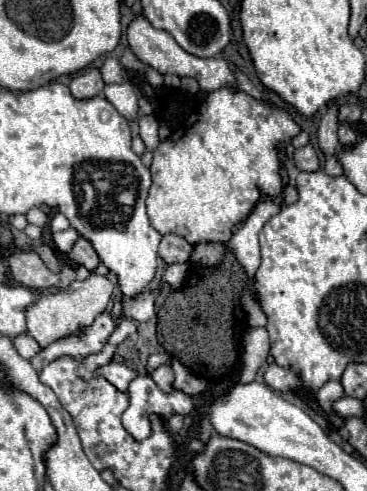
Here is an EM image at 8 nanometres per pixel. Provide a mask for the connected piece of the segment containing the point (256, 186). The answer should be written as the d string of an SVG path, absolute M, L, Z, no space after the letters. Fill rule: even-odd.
M227 86L211 92L187 122L187 128L173 132L153 152L153 184L147 196L147 214L153 228L161 236L179 234L193 246L203 242L225 244L233 234L233 226L243 222L261 198L273 198L283 192L281 168L287 162L285 148L299 132L299 124L285 108L275 108L251 98L243 90L231 90Z

